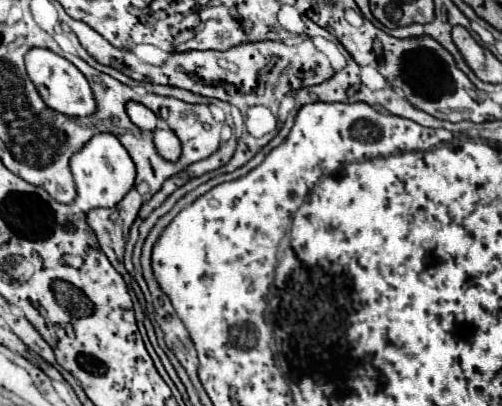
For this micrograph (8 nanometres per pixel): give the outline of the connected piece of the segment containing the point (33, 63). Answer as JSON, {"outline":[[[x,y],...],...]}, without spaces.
{"outline":[[[31,48],[25,54],[25,68],[27,76],[31,78],[37,92],[41,94],[43,102],[53,108],[55,112],[61,112],[65,116],[89,116],[95,114],[95,102],[79,102],[79,82],[87,82],[87,78],[63,56],[47,50],[47,48]]]}

